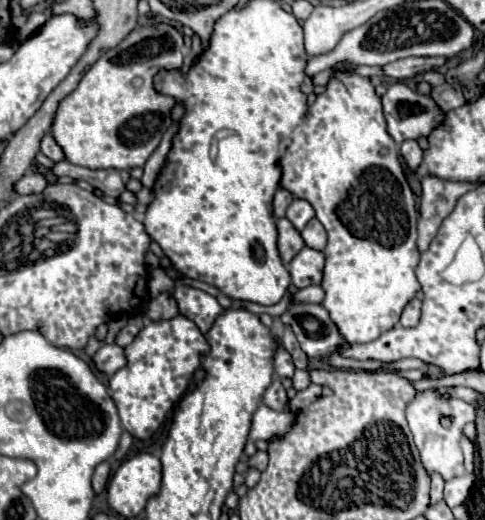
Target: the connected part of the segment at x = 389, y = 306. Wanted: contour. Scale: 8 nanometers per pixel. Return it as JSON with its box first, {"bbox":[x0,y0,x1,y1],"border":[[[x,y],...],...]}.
{"bbox":[278,63,421,343],"border":[[[336,63],[332,67],[334,75],[326,91],[310,105],[304,127],[294,137],[298,141],[288,143],[284,155],[278,159],[278,167],[282,169],[280,187],[308,201],[328,233],[322,279],[326,295],[322,307],[330,313],[330,319],[348,343],[368,343],[392,329],[400,321],[402,309],[421,290],[416,279],[416,203],[398,159],[398,145],[386,133],[382,101],[376,95],[372,79],[356,75],[346,67],[348,63]]]}

